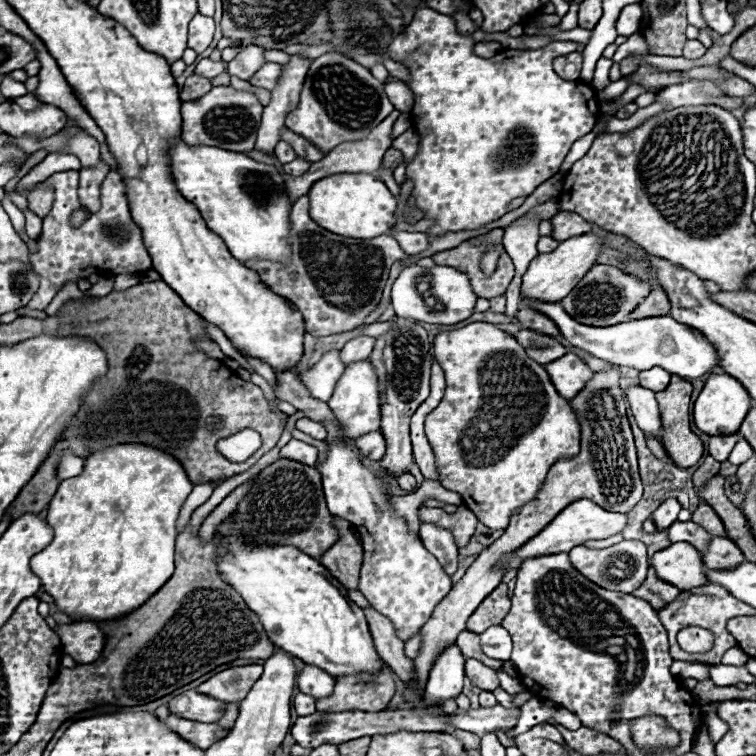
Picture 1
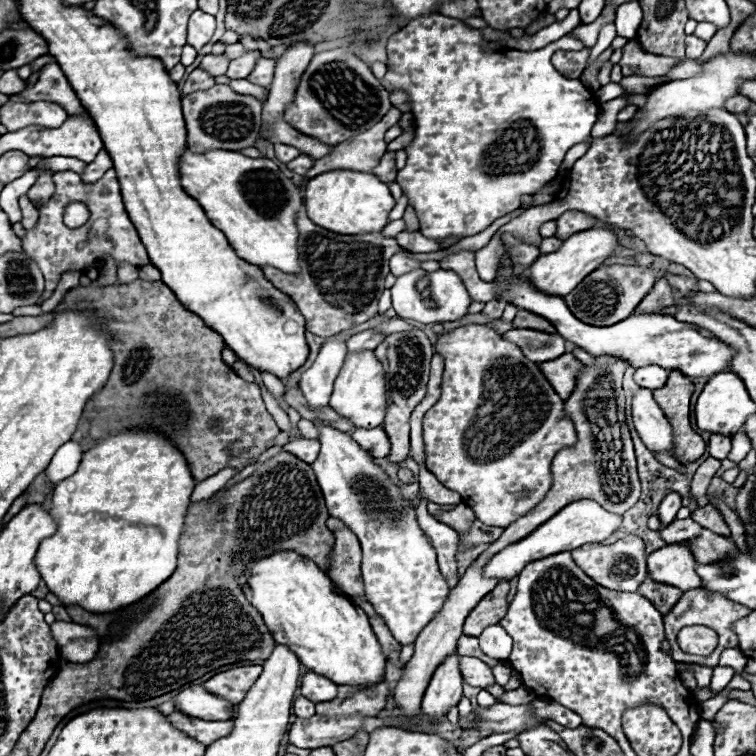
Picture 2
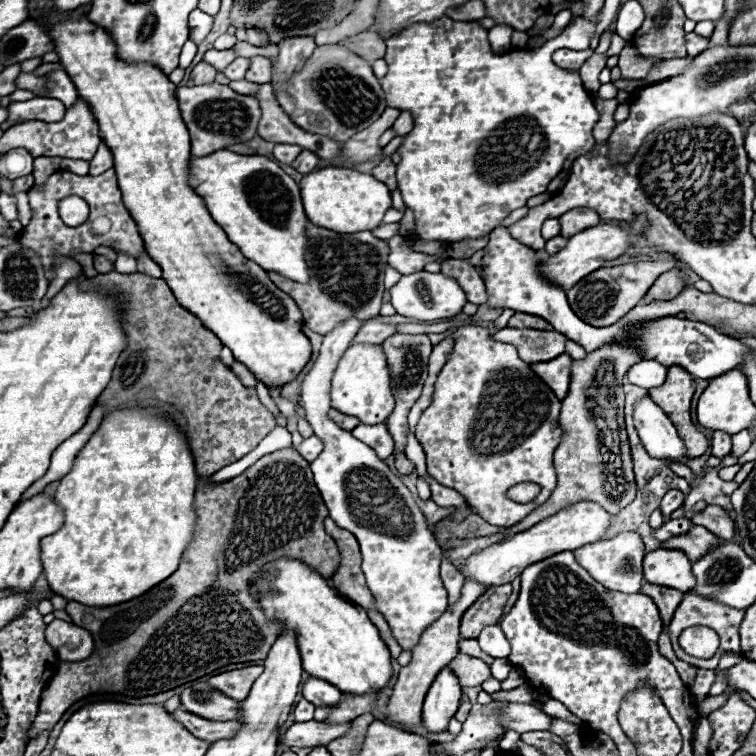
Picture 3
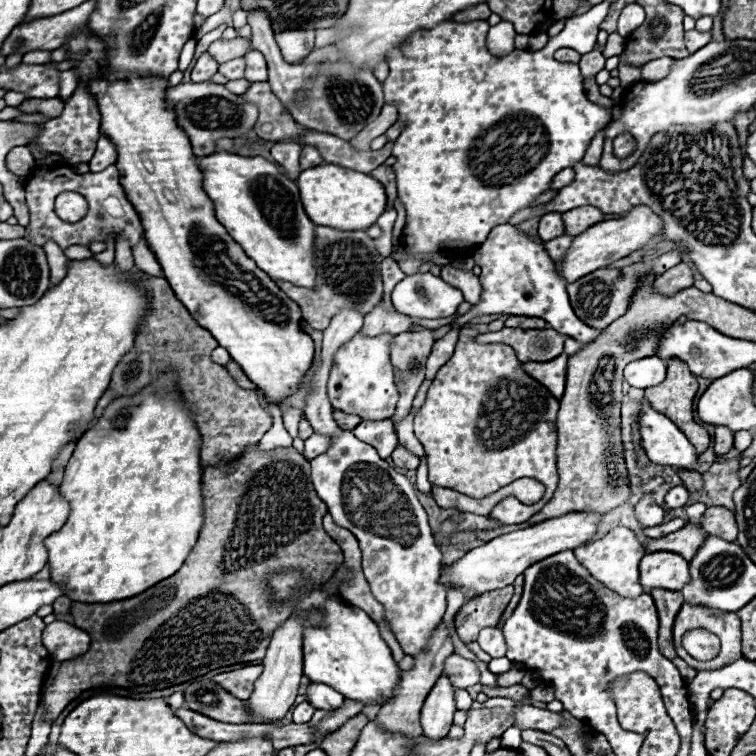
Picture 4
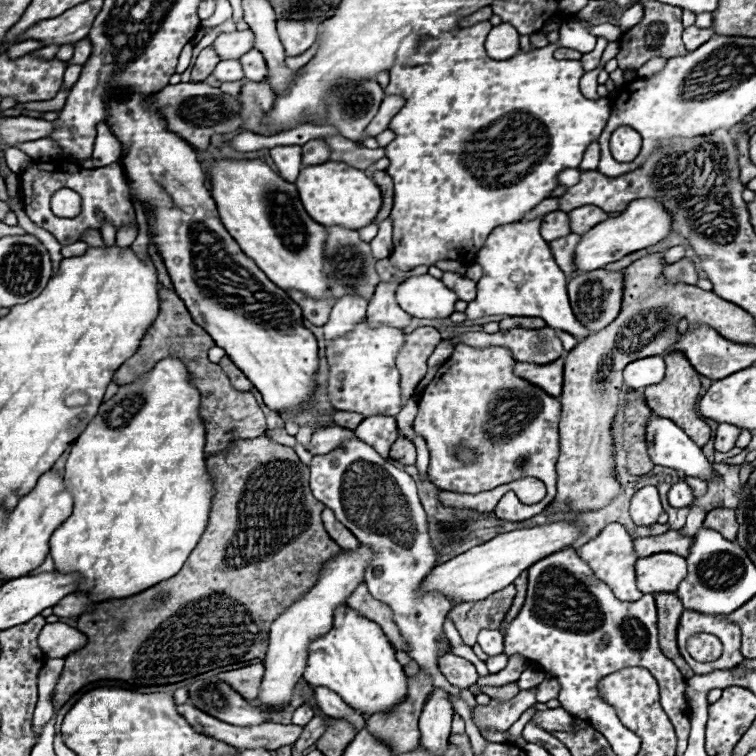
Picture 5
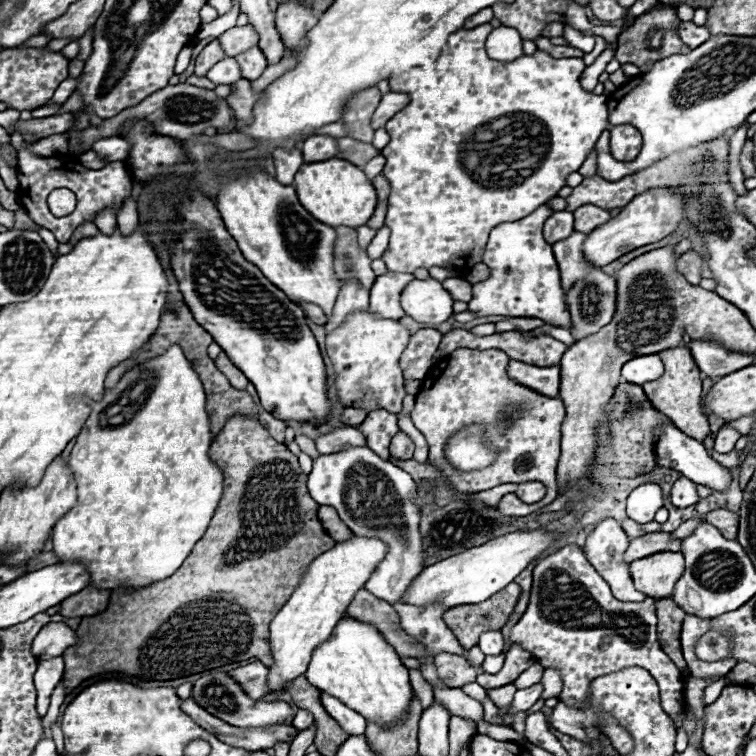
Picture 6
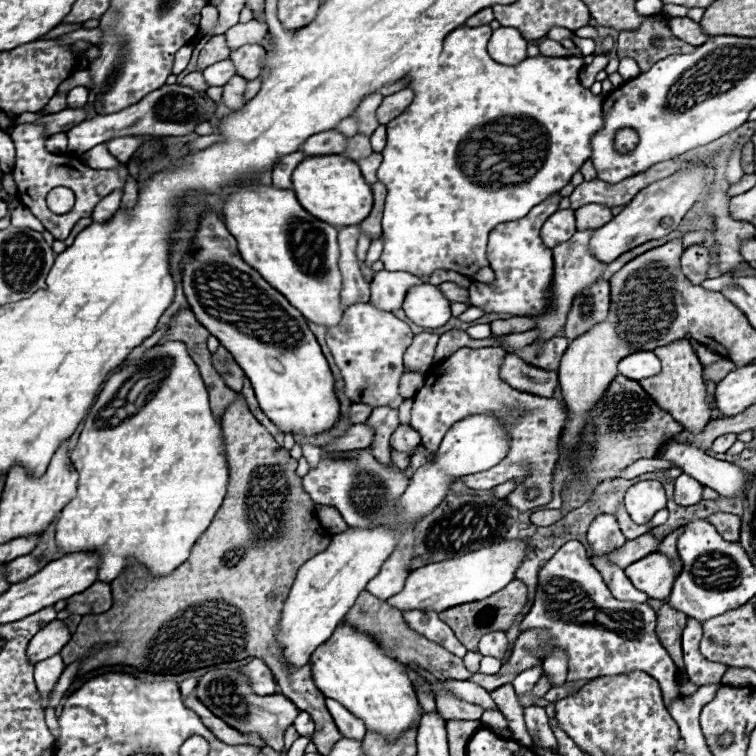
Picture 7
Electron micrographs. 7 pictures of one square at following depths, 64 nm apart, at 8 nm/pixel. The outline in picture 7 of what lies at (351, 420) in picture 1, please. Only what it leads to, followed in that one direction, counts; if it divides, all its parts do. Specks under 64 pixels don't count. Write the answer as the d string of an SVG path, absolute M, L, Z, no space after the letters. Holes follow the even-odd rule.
M372 302L354 304L344 310L344 316L336 328L328 330L326 342L340 368L340 374L346 384L346 396L354 402L376 406L398 408L402 404L402 396L398 394L398 382L404 372L402 354L408 344L412 344L414 334L410 326L398 320L392 312L384 312L376 308Z

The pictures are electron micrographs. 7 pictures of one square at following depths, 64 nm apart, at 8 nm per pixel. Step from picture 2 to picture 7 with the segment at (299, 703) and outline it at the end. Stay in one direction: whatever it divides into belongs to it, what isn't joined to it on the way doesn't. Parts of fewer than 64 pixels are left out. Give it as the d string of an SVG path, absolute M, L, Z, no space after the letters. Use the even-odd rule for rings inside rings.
M300 712L300 716L294 720L294 728L298 730L300 736L312 738L312 734L314 734L314 722L306 712Z

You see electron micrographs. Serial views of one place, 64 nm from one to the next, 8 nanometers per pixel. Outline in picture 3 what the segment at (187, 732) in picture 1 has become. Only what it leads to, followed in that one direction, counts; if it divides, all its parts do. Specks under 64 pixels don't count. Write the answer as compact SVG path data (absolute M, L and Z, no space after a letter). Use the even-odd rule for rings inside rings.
M182 708L172 712L172 718L178 720L180 724L184 724L184 728L188 732L192 732L196 738L206 740L206 742L216 742L216 740L224 740L228 736L236 736L236 732L240 730L240 722L216 722L216 720L206 720L200 718L192 712L186 712Z

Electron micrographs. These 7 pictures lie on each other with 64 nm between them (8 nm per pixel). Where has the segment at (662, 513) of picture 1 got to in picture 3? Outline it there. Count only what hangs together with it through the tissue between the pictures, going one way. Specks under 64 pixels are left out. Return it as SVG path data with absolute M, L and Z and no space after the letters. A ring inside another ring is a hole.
M670 490L664 498L662 498L662 504L660 504L660 510L664 516L672 514L674 510L678 510L680 506L684 504L684 494L680 490Z

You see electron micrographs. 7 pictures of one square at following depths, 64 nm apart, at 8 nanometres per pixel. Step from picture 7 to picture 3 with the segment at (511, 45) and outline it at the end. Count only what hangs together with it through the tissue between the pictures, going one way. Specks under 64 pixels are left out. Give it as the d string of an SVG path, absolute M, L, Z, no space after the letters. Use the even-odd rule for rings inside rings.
M506 24L492 26L492 28L490 28L490 32L488 32L490 48L492 48L496 54L510 52L510 50L512 50L512 44L510 44L512 32L514 32L514 28L512 28L512 26L506 26Z

